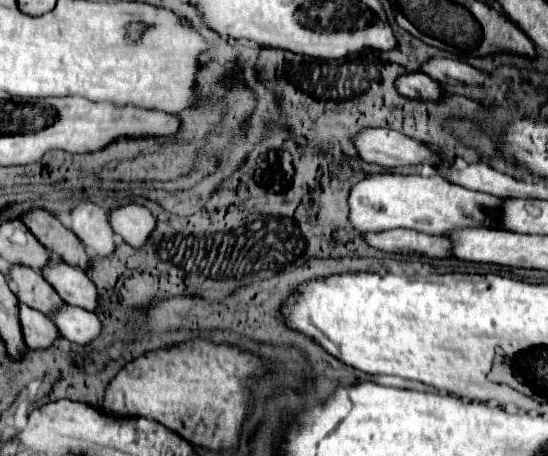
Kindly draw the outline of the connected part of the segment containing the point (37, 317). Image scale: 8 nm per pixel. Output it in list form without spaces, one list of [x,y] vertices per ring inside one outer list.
[[[25,304],[19,306],[19,314],[21,314],[23,336],[31,350],[45,350],[61,336],[55,322],[51,322],[49,316],[45,316]]]

